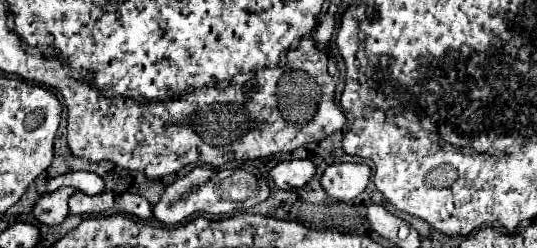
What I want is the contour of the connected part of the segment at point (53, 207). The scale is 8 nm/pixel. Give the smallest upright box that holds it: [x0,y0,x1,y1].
[33,187,75,225]

